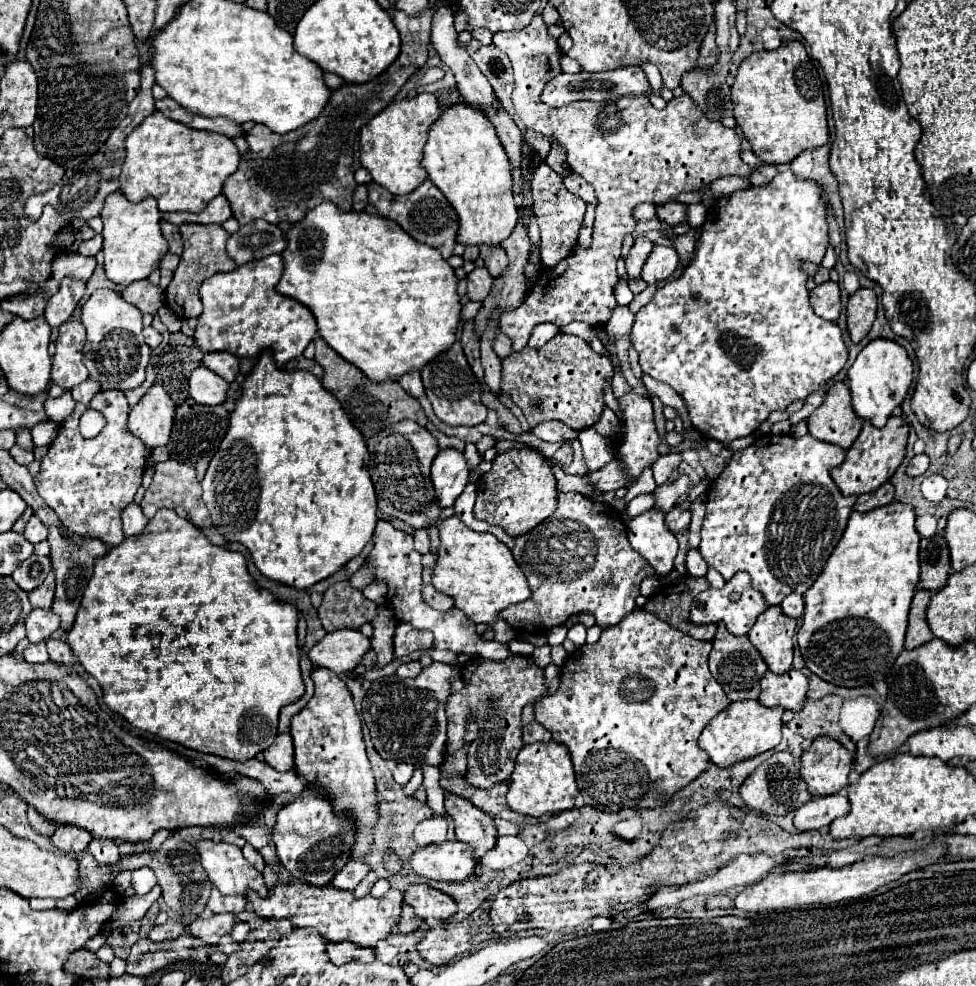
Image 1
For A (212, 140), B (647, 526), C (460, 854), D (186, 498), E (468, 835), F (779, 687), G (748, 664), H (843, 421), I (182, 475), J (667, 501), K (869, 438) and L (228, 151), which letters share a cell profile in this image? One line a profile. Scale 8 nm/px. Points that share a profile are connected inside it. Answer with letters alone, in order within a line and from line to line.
A L
B
C
D I
E
F
G
H
J
K

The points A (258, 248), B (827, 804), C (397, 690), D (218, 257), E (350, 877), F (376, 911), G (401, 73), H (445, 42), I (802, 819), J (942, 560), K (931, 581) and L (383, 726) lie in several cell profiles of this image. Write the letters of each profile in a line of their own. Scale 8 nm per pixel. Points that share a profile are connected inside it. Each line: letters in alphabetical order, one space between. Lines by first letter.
A
B I
C L
D
E
F
G
H
J K

